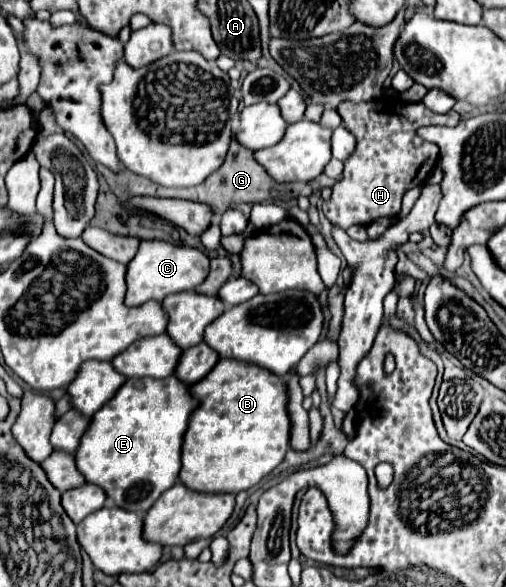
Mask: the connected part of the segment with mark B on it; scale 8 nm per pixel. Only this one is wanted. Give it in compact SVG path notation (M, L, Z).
M221 358L215 368L191 386L199 408L189 420L183 442L181 482L195 492L239 494L273 472L289 450L291 420L287 412L287 382L251 362Z

